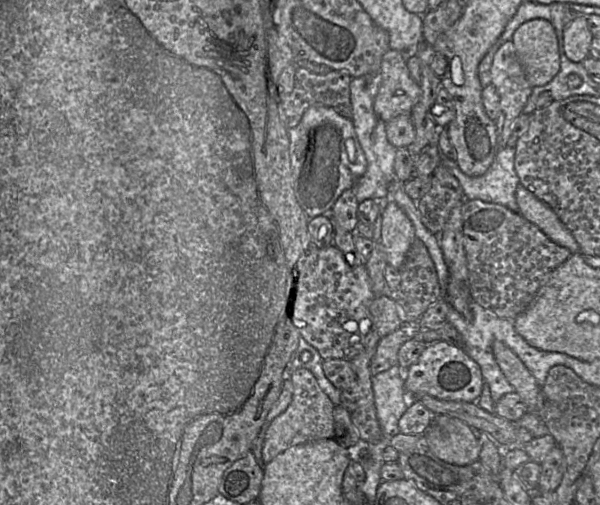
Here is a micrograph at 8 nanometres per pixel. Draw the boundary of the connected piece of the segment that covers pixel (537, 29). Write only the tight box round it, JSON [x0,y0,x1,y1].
[513,18,560,87]

